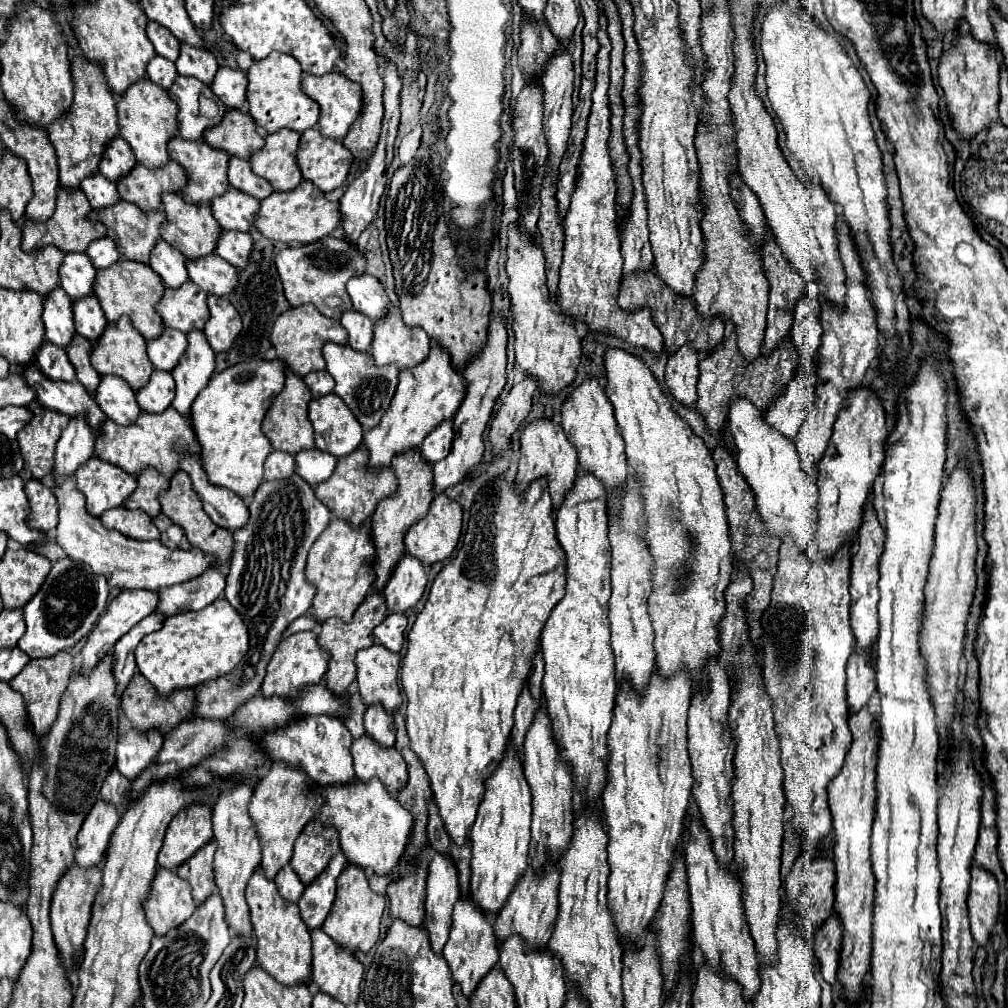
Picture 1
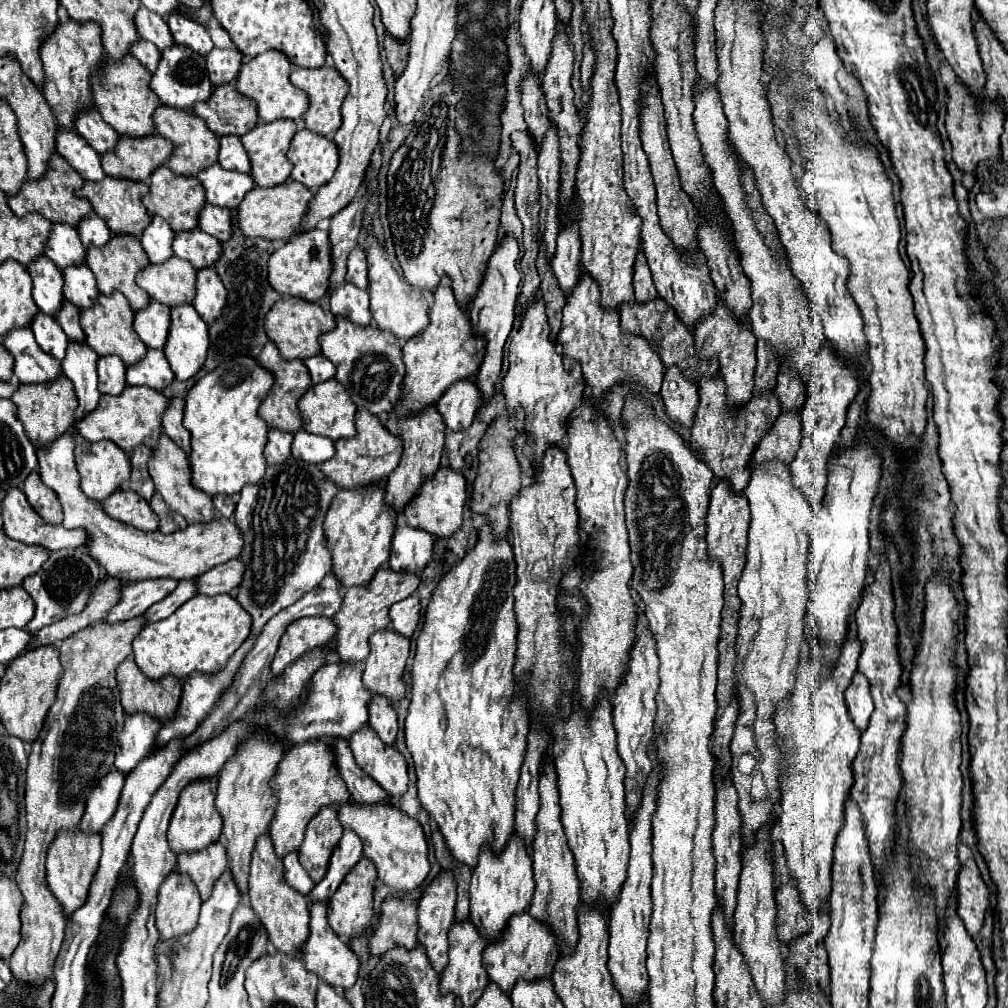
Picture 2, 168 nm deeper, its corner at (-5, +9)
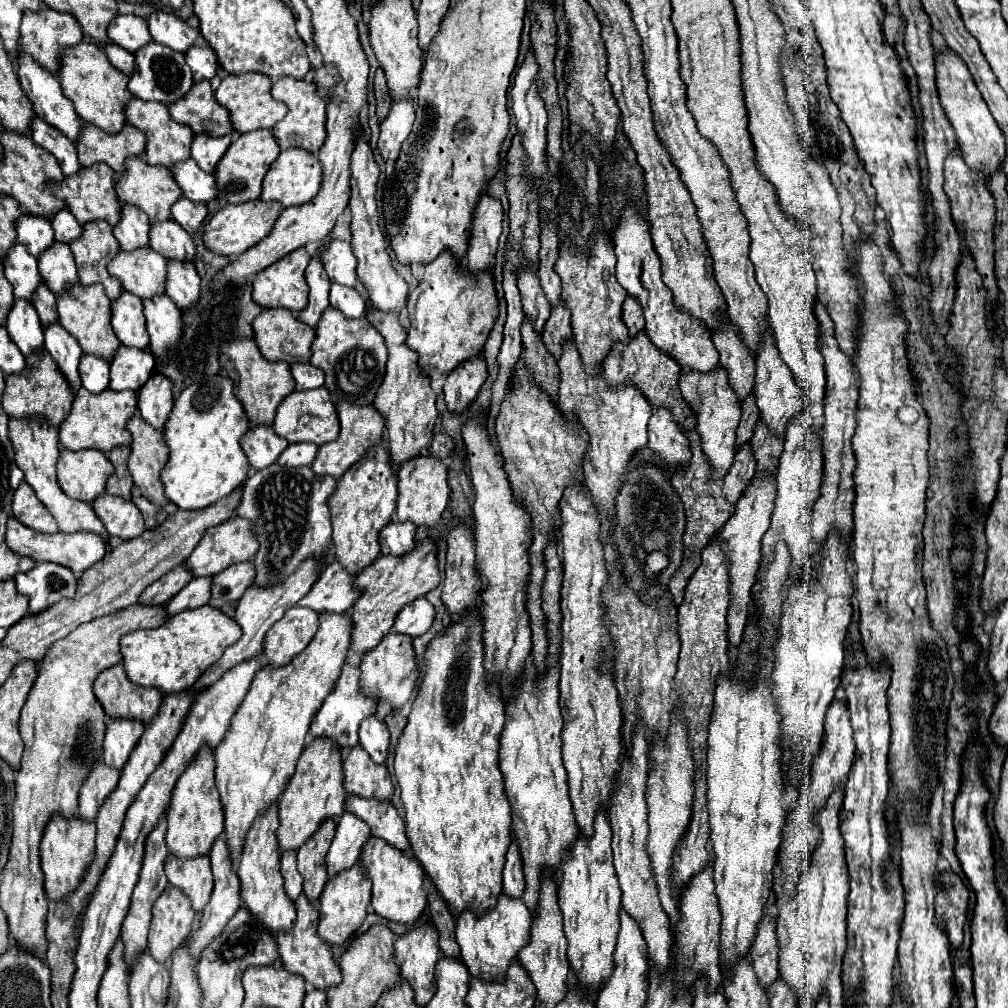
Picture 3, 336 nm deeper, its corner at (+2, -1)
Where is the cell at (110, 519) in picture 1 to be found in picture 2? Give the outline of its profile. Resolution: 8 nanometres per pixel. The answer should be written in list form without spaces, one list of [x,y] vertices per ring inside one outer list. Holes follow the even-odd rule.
[[[118,490],[118,492],[110,494],[102,502],[102,508],[114,520],[130,524],[138,530],[144,530],[144,532],[158,530],[158,516],[152,512],[152,508],[148,506],[148,502],[142,496],[138,496],[130,490]]]

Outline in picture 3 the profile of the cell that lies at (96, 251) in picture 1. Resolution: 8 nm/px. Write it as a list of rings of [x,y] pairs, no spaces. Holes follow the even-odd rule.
[[[67,208],[53,216],[51,226],[55,230],[55,240],[61,244],[71,244],[73,240],[77,240],[81,236],[81,230],[83,230],[83,226],[75,220],[75,216],[71,216],[71,212]]]

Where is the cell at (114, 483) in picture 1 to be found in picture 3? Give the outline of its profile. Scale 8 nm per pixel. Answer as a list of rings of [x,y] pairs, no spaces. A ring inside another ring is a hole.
[[[61,450],[57,480],[63,492],[75,500],[93,502],[105,492],[107,476],[115,472],[113,464],[101,450]]]

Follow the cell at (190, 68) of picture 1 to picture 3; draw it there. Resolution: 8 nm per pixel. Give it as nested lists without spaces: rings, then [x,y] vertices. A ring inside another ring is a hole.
[[[155,12],[149,16],[149,32],[155,42],[177,52],[187,52],[187,48],[195,46],[199,40],[199,30],[165,12]]]

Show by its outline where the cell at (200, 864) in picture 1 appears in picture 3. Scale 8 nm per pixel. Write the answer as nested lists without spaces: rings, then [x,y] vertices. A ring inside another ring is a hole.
[[[169,854],[165,860],[165,874],[175,888],[183,890],[191,898],[193,910],[201,914],[213,890],[209,856],[197,856],[197,858],[183,860],[183,858]]]

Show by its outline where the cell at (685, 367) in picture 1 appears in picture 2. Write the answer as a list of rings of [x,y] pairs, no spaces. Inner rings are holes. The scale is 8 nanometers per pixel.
[[[666,370],[660,396],[664,400],[666,416],[672,422],[690,428],[698,408],[698,386],[686,382],[680,370]]]

